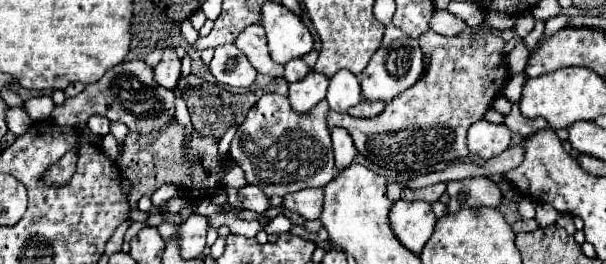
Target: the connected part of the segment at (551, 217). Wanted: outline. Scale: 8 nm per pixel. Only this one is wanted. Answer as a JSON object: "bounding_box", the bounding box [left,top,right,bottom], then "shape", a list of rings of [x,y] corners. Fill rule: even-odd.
{"bounding_box":[535,204,559,226],"shape":[[[537,204],[537,214],[535,214],[535,220],[539,222],[539,226],[549,226],[549,224],[555,224],[559,212],[551,206],[551,204]]]}

